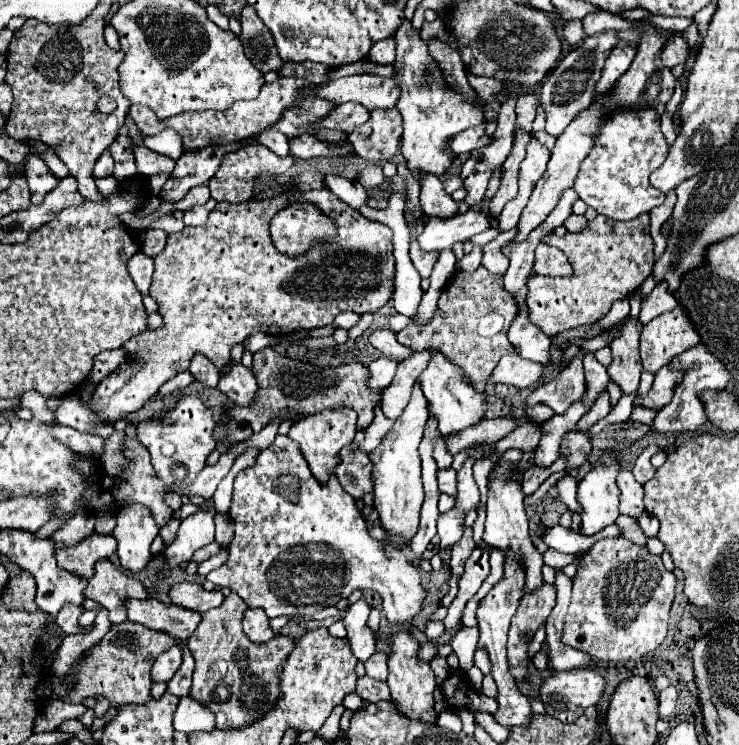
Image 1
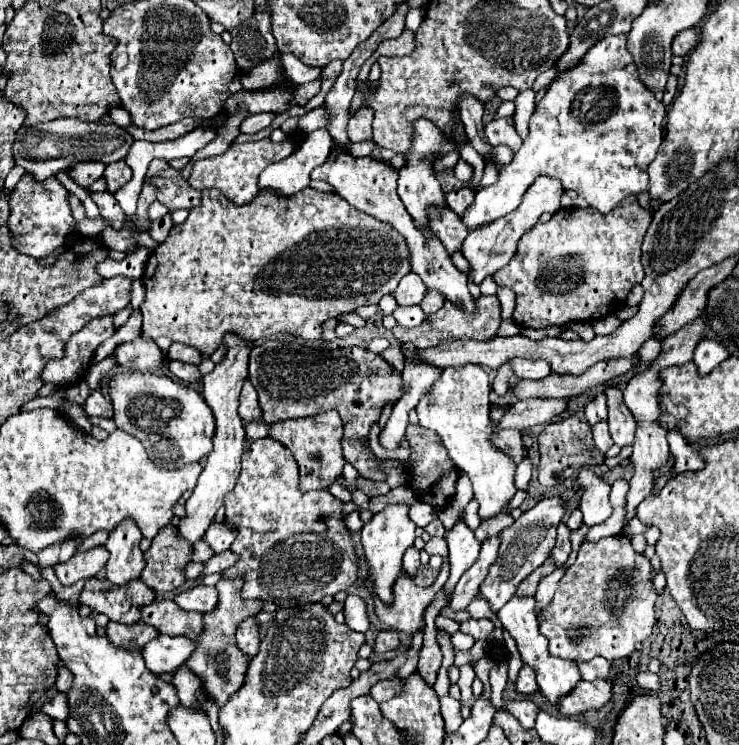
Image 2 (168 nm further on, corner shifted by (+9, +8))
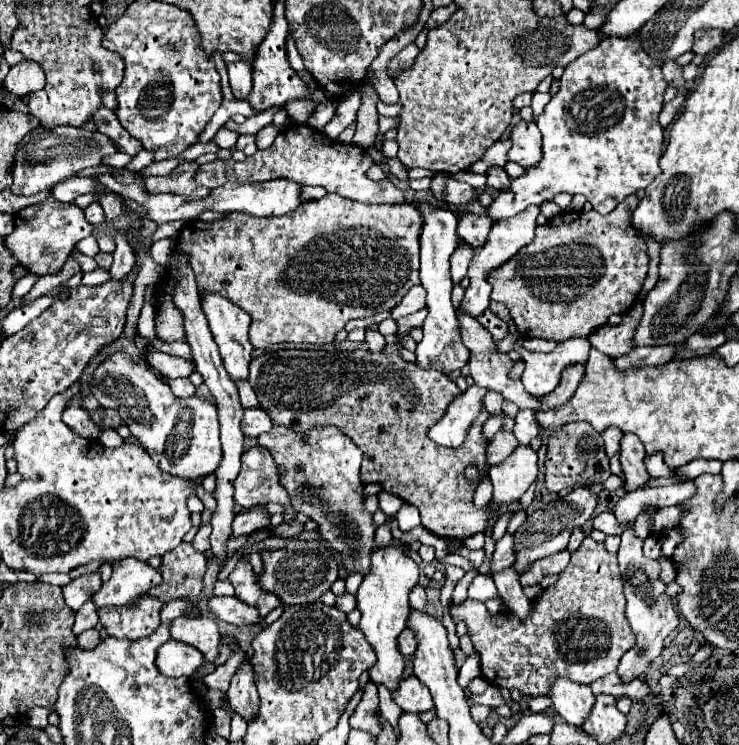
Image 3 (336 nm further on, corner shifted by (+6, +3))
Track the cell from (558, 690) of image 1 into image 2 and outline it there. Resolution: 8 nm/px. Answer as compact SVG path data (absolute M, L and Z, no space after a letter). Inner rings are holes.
M596 678L594 682L580 680L566 696L562 696L556 704L556 710L562 716L574 716L582 714L586 710L594 710L610 702L610 684L602 678Z

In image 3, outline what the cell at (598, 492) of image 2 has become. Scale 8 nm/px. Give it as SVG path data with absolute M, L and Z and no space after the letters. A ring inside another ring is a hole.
M605 511L605 513L597 515L593 519L593 527L599 529L599 531L603 531L605 535L621 535L621 527L615 521L615 515L611 511Z

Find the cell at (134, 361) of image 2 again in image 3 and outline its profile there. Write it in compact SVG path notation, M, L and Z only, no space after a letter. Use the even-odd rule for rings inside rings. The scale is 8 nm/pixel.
M153 347L149 349L147 361L149 361L149 365L153 369L157 369L159 373L163 373L163 375L167 375L171 379L175 379L175 377L189 377L195 371L193 361L189 361L185 357L173 357L173 355L159 353Z

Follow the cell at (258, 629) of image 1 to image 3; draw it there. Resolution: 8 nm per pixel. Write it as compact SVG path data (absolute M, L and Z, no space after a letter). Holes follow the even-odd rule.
M245 661L243 667L235 673L231 687L227 689L227 697L231 703L231 709L241 715L247 723L251 723L259 713L259 695L253 685L253 671L249 669L249 663Z

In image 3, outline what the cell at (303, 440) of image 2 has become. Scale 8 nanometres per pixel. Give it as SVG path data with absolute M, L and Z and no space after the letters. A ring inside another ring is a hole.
M275 425L269 433L259 435L257 441L273 455L281 485L285 487L293 509L317 523L319 537L329 541L331 549L343 557L341 565L349 575L367 575L371 569L371 553L379 547L373 543L377 525L373 515L363 507L365 485L359 479L363 455L359 447L337 427L293 433L291 429Z

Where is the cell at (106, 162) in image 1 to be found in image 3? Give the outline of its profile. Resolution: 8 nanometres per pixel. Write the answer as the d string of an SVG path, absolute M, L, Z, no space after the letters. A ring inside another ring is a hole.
M87 175L69 177L53 187L53 199L59 203L71 203L79 195L89 193L89 185L93 185L93 181L97 181L97 177L87 177Z

